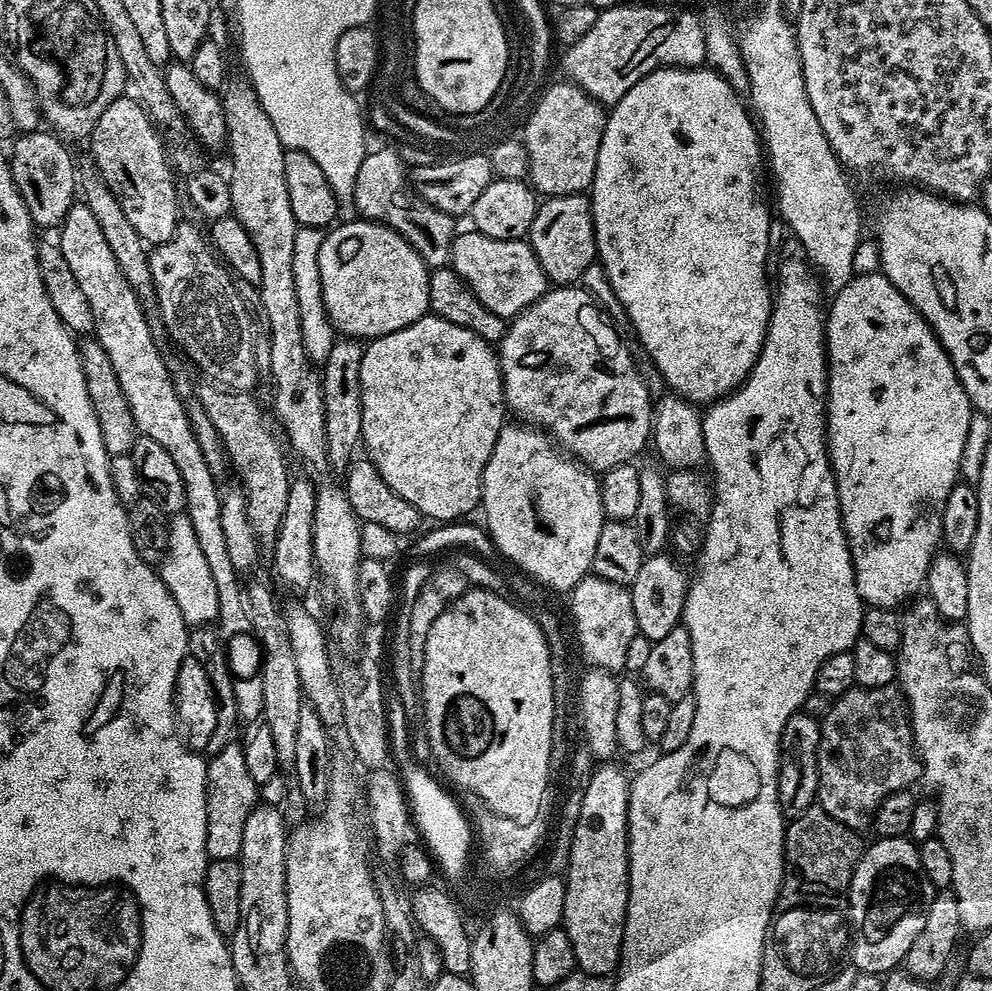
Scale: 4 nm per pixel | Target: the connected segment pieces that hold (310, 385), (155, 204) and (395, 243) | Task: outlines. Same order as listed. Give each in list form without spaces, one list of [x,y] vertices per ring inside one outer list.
[[[247,82],[231,84],[222,96],[228,127],[226,152],[232,155],[232,172],[228,176],[230,202],[232,215],[246,226],[246,234],[250,234],[250,242],[254,242],[254,250],[258,250],[258,263],[262,265],[258,291],[264,316],[268,319],[266,335],[270,342],[270,366],[267,371],[276,383],[276,412],[301,462],[323,473],[328,466],[324,386],[317,365],[302,346],[302,322],[298,322],[298,297],[294,294],[292,269],[294,234],[298,225],[294,210],[290,210],[290,194],[286,191],[286,149],[262,110],[252,85]]]
[[[128,95],[119,96],[102,110],[102,118],[98,118],[94,126],[90,143],[91,163],[100,171],[106,186],[110,186],[114,198],[118,198],[126,219],[138,230],[145,245],[155,246],[169,240],[182,220],[176,202],[178,182],[172,178],[174,169],[169,153],[164,153],[165,143],[147,110]]]
[[[355,219],[349,224],[337,223],[325,235],[322,250],[318,250],[318,274],[322,274],[322,302],[333,328],[341,337],[371,342],[429,315],[430,270],[395,228]]]

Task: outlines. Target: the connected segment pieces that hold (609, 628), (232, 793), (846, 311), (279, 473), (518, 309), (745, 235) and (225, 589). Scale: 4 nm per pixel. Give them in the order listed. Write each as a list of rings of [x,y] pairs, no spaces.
[[[591,574],[579,580],[570,593],[572,599],[572,620],[576,623],[576,640],[584,655],[585,665],[602,671],[620,674],[628,660],[632,639],[638,633],[634,622],[632,593],[625,585],[606,582]]]
[[[239,743],[227,744],[222,750],[211,753],[207,766],[206,848],[212,860],[235,860],[242,850],[242,834],[246,831],[246,818],[250,818],[253,808],[258,803],[258,786],[254,778],[250,778],[248,759]]]
[[[875,272],[869,276],[856,276],[841,290],[841,292],[835,293],[831,299],[832,305],[827,305],[826,308],[826,379],[828,381],[828,391],[826,393],[826,443],[828,446],[828,462],[832,466],[832,476],[836,480],[840,517],[844,523],[844,533],[848,536],[848,549],[852,555],[854,578],[856,579],[856,589],[858,590],[860,599],[865,605],[874,608],[895,609],[897,607],[896,604],[902,603],[903,600],[909,599],[908,601],[911,601],[913,597],[917,595],[915,592],[918,591],[920,587],[922,589],[925,587],[928,578],[928,567],[930,566],[933,556],[936,555],[938,545],[942,540],[942,510],[946,506],[946,498],[950,494],[950,490],[958,482],[958,477],[960,476],[960,459],[962,458],[962,450],[966,446],[966,438],[964,437],[966,431],[966,411],[964,412],[964,408],[966,409],[966,404],[962,399],[964,396],[964,388],[960,385],[960,379],[956,377],[956,371],[950,362],[950,358],[945,354],[944,347],[941,346],[938,342],[938,338],[932,332],[932,327],[921,318],[920,311],[912,304],[909,304],[908,301],[900,295],[899,290],[880,272]]]
[[[208,382],[201,383],[201,385],[201,388],[199,385],[195,389],[195,399],[200,400],[206,414],[210,414],[210,422],[214,422],[214,430],[218,430],[224,443],[224,449],[228,451],[231,467],[240,475],[241,482],[239,483],[242,485],[244,501],[248,503],[246,514],[250,518],[250,526],[254,530],[256,540],[261,546],[275,545],[282,526],[282,514],[286,514],[286,498],[290,483],[288,462],[284,458],[284,452],[280,449],[280,444],[276,441],[271,426],[264,421],[264,412],[260,409],[259,402],[255,400],[255,395],[246,392],[230,392]]]
[[[475,230],[467,231],[461,231],[452,241],[450,267],[468,283],[486,310],[505,318],[515,318],[549,291],[549,278],[527,239],[499,240]]]
[[[707,66],[660,68],[651,72],[617,104],[611,105],[604,121],[602,146],[598,146],[598,166],[594,170],[594,182],[590,189],[598,262],[603,266],[606,278],[610,278],[610,286],[614,286],[618,302],[622,302],[626,310],[635,339],[648,351],[648,357],[661,372],[665,385],[696,406],[708,406],[724,399],[748,379],[760,357],[760,347],[768,333],[768,318],[774,307],[770,288],[768,292],[768,280],[764,277],[764,263],[768,260],[768,208],[756,189],[756,171],[760,164],[762,168],[762,146],[753,117],[740,100],[728,81]]]
[[[83,202],[73,203],[71,210],[66,214],[66,218],[64,219],[64,223],[61,224],[59,229],[58,229],[58,235],[60,235],[60,237],[58,237],[58,243],[59,243],[60,249],[62,250],[62,254],[64,255],[64,257],[66,258],[66,262],[70,266],[70,271],[74,274],[75,280],[78,281],[78,286],[79,286],[79,288],[82,289],[82,294],[86,294],[86,302],[88,302],[90,304],[90,314],[94,314],[94,338],[102,346],[102,350],[106,350],[106,354],[110,358],[110,366],[114,366],[114,374],[116,374],[118,376],[118,386],[120,386],[122,388],[122,394],[124,394],[126,396],[126,402],[130,406],[130,414],[134,414],[134,422],[136,423],[137,433],[139,433],[139,435],[142,435],[142,436],[149,436],[150,438],[154,438],[154,442],[158,442],[158,446],[162,446],[162,450],[166,450],[166,454],[170,454],[171,460],[174,461],[174,466],[178,466],[178,474],[180,474],[182,476],[182,486],[184,487],[184,512],[190,518],[190,526],[194,526],[194,534],[198,538],[198,547],[200,547],[200,549],[202,550],[203,556],[206,557],[206,562],[210,566],[210,575],[212,575],[212,577],[214,577],[214,587],[216,587],[218,589],[218,628],[219,628],[219,631],[221,633],[224,633],[224,634],[229,634],[228,632],[236,632],[236,633],[233,634],[232,637],[229,635],[227,637],[227,640],[226,640],[226,647],[227,647],[227,650],[228,650],[228,669],[230,669],[230,671],[232,671],[233,677],[236,677],[236,678],[241,678],[240,676],[255,677],[257,675],[257,673],[259,673],[259,670],[260,670],[260,667],[261,667],[261,649],[260,649],[260,646],[257,643],[257,641],[255,639],[253,639],[253,637],[251,635],[249,635],[249,633],[251,633],[253,631],[253,629],[252,629],[252,624],[251,624],[251,618],[249,616],[248,601],[246,599],[246,590],[245,590],[245,587],[242,584],[240,586],[240,580],[242,580],[241,573],[236,572],[234,570],[234,562],[230,562],[230,554],[226,554],[226,534],[222,534],[222,518],[220,517],[220,497],[222,495],[222,490],[221,490],[221,488],[219,489],[216,486],[216,484],[218,484],[218,478],[216,476],[210,474],[210,468],[208,466],[206,466],[206,460],[204,458],[202,458],[202,450],[199,449],[197,439],[194,438],[194,430],[190,426],[190,418],[188,417],[188,415],[186,414],[186,410],[184,409],[184,401],[181,400],[179,394],[177,394],[177,392],[176,392],[176,387],[174,386],[174,382],[172,381],[172,373],[169,372],[168,367],[166,366],[166,362],[164,361],[164,358],[163,358],[163,355],[162,355],[162,350],[161,350],[161,348],[159,349],[156,346],[156,344],[158,344],[157,339],[155,337],[152,337],[152,335],[150,334],[150,328],[149,328],[148,323],[146,322],[146,320],[144,318],[144,312],[141,309],[140,303],[138,302],[138,298],[136,297],[134,292],[132,290],[130,290],[130,284],[128,282],[126,282],[126,278],[123,277],[122,269],[120,269],[118,267],[118,262],[114,259],[114,253],[111,252],[110,245],[106,243],[106,237],[104,237],[102,235],[101,228],[98,227],[98,221],[96,221],[94,219],[94,214],[90,214],[90,210],[87,208],[87,206],[85,204],[83,204]]]

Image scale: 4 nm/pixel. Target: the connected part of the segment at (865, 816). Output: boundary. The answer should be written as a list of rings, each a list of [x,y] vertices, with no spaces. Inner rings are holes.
[[[896,686],[883,688],[861,688],[846,690],[832,700],[832,709],[820,720],[818,738],[818,790],[819,807],[838,822],[853,830],[861,830],[873,823],[877,808],[890,794],[911,789],[912,783],[922,776],[920,758],[916,754],[916,743],[912,737],[912,722],[903,695]]]

